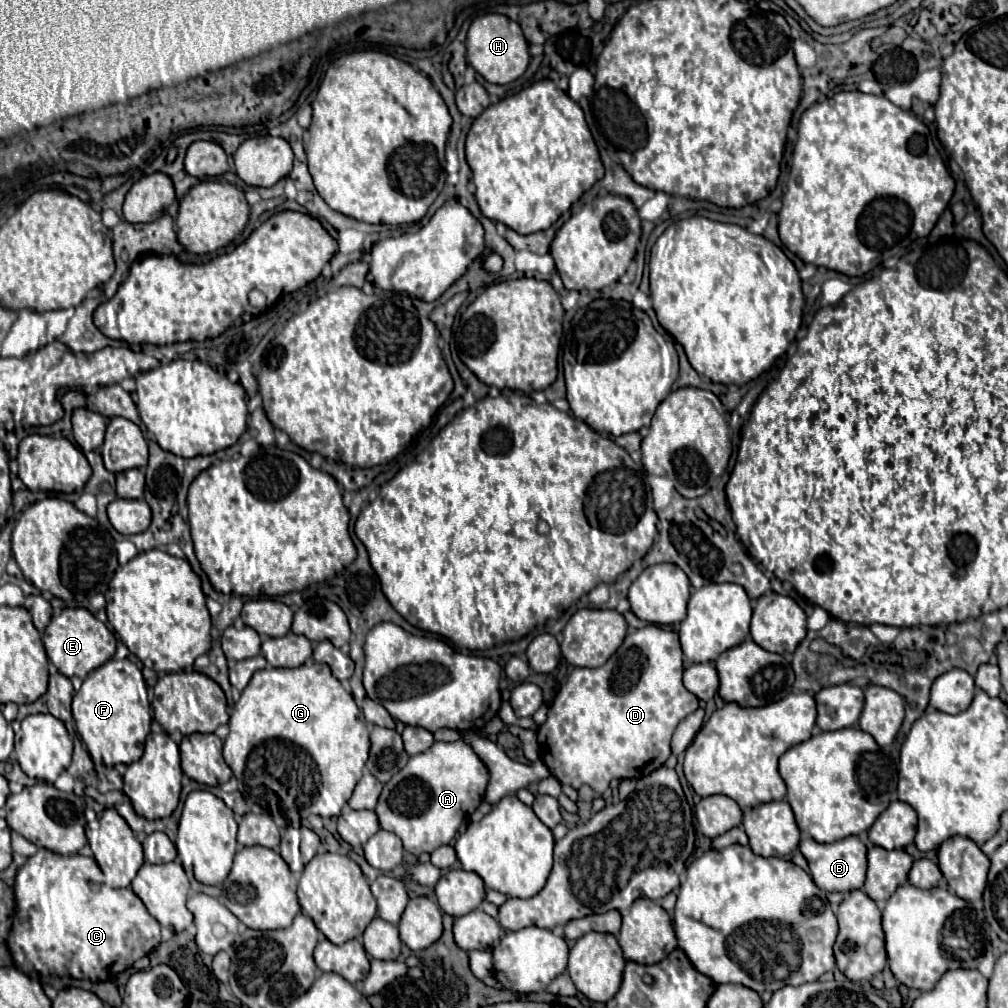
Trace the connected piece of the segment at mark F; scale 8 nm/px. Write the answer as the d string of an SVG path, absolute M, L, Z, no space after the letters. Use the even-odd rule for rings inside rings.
M110 659L94 669L74 695L72 713L76 729L92 759L102 759L104 765L130 765L142 757L144 739L150 733L152 711L142 671L130 659Z

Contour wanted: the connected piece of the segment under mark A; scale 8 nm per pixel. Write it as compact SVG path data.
M436 741L428 751L412 755L408 765L400 769L386 785L376 805L380 827L396 833L404 849L412 855L432 853L448 845L460 823L470 817L484 799L488 785L488 767L476 757L474 749L460 741Z

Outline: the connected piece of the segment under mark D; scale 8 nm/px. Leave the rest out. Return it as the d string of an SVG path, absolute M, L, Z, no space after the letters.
M658 625L630 631L620 649L602 667L576 667L548 709L546 723L538 727L540 757L550 773L560 783L572 785L574 789L590 785L602 795L612 779L642 779L662 767L670 755L674 729L686 715L698 709L698 697L682 685L682 671L684 665L678 633L660 629Z

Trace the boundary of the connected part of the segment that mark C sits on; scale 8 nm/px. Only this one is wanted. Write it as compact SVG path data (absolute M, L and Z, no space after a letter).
M40 849L18 869L14 881L16 915L8 937L8 947L16 967L24 973L66 975L74 979L112 981L120 971L152 953L160 943L160 923L146 911L144 903L132 889L112 889L104 885L104 875L94 857L58 855L50 849Z

